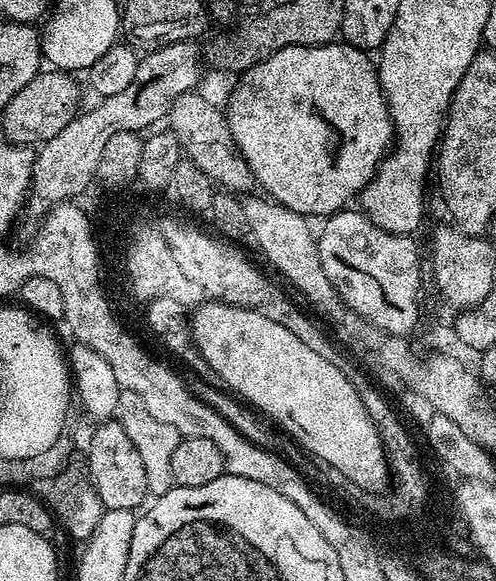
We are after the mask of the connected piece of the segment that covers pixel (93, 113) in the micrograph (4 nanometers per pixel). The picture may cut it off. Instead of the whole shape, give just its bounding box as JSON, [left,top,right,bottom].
[28,40,204,216]

